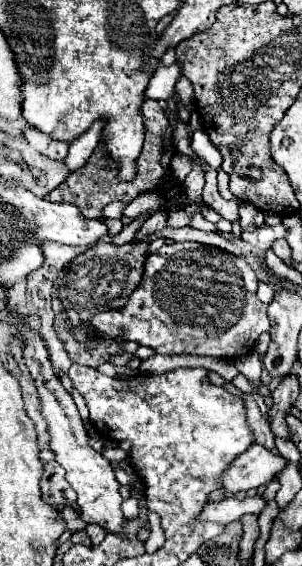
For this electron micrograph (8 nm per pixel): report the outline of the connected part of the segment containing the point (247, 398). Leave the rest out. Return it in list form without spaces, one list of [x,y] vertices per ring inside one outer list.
[[[242,394],[244,406],[246,406],[246,418],[248,418],[248,428],[254,434],[254,442],[264,446],[266,450],[272,450],[274,454],[278,454],[276,446],[274,446],[274,434],[270,434],[268,422],[262,418],[260,408],[256,404],[256,398],[252,394]]]

